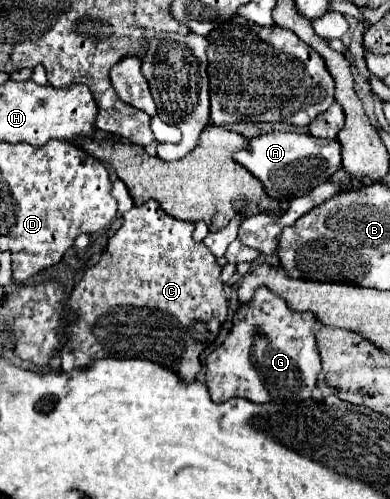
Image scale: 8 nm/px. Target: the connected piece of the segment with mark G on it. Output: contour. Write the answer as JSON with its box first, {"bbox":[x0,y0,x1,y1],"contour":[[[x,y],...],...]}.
{"bbox":[207,287,321,403],"contour":[[[265,287],[257,289],[255,299],[249,305],[241,305],[233,317],[233,327],[223,345],[207,357],[207,389],[215,403],[223,403],[233,397],[245,397],[253,403],[289,403],[311,399],[317,375],[321,371],[321,359],[317,353],[315,331],[317,319],[313,313],[293,313],[281,297],[269,293]]]}

